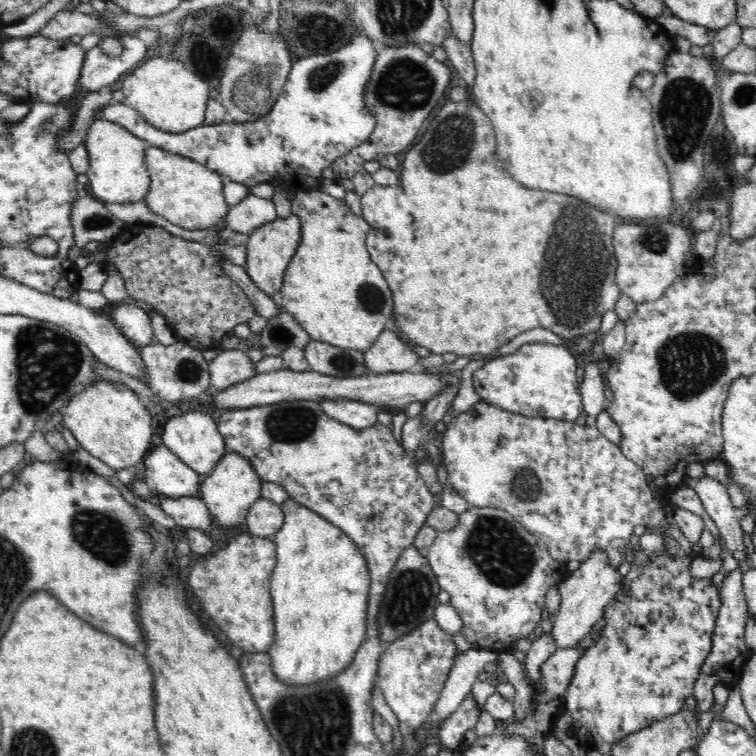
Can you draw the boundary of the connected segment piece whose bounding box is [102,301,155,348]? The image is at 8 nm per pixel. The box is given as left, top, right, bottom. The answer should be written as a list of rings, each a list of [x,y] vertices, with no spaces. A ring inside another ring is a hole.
[[[132,301],[122,305],[108,304],[102,314],[114,321],[114,325],[133,345],[141,348],[152,343],[155,335],[150,318],[147,312],[137,308]]]

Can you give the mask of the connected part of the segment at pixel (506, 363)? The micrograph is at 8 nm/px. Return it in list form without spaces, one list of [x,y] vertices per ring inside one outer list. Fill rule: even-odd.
[[[532,342],[532,344],[520,346],[519,350],[511,354],[488,357],[483,363],[469,367],[473,370],[475,391],[482,401],[522,416],[542,417],[574,423],[576,418],[584,412],[576,377],[576,360],[576,355],[572,351],[568,351],[566,347],[546,344],[545,342]]]

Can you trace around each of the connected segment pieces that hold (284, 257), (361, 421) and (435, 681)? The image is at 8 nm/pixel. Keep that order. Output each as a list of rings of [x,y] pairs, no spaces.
[[[294,213],[288,218],[277,218],[263,224],[250,233],[250,240],[245,245],[248,256],[244,268],[247,275],[262,292],[274,297],[278,295],[286,270],[296,255],[300,241],[302,241],[302,223],[300,223],[300,217]]]
[[[320,400],[320,407],[324,413],[342,424],[352,428],[370,428],[378,422],[379,408],[372,404],[364,404],[357,400]]]
[[[433,618],[385,646],[379,657],[377,684],[405,733],[416,731],[429,720],[457,655],[453,635],[444,632]]]

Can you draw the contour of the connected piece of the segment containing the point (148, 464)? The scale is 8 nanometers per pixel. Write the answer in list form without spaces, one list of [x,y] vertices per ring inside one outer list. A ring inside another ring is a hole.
[[[164,444],[151,448],[143,458],[141,468],[163,496],[196,497],[198,494],[200,475]]]

